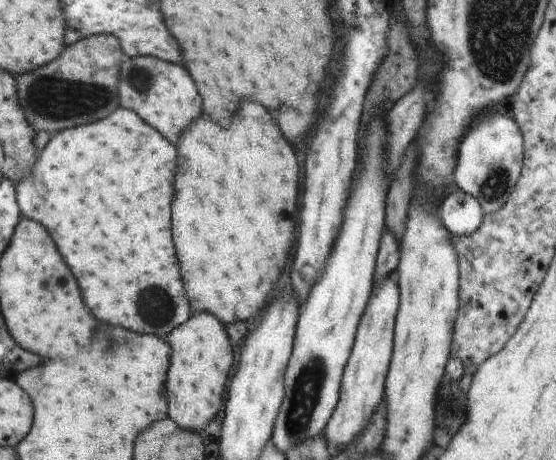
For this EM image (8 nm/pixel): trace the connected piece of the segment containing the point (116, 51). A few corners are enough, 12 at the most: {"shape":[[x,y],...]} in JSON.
{"shape":[[82,37],[16,75],[38,131],[104,119],[119,103],[122,45]]}

